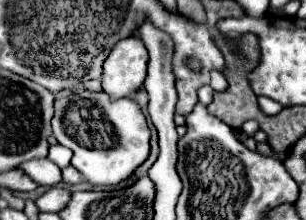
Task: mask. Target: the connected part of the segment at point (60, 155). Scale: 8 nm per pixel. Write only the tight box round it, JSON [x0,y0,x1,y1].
[49,145,71,169]

